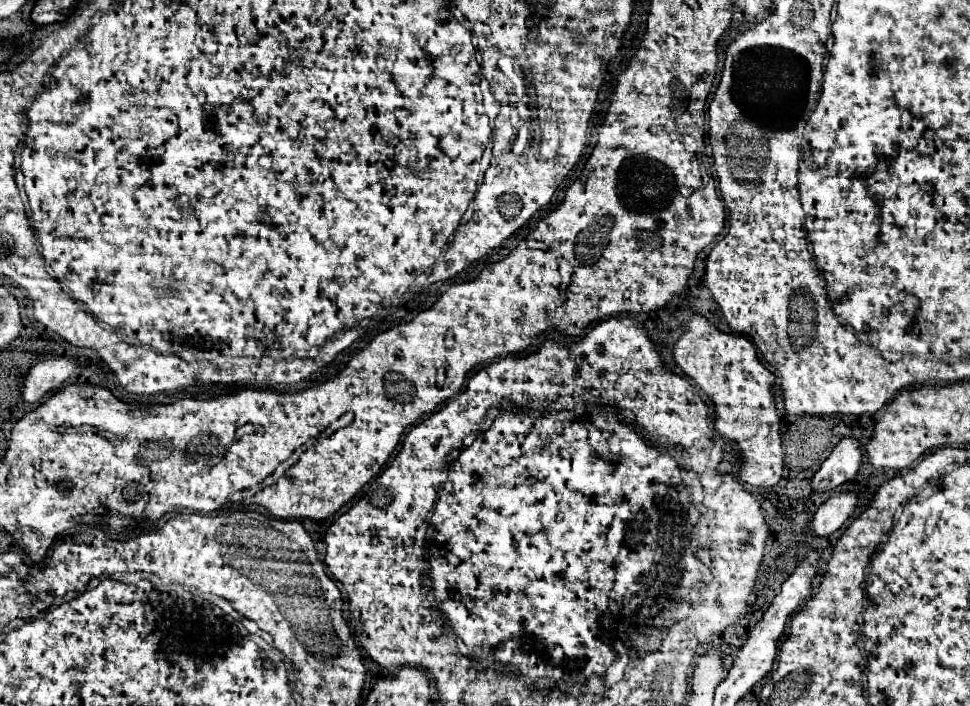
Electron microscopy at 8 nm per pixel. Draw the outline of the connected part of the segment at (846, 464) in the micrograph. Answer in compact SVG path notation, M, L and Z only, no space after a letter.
M845 436L821 464L811 484L817 492L831 492L855 478L863 464L863 448L855 436Z

